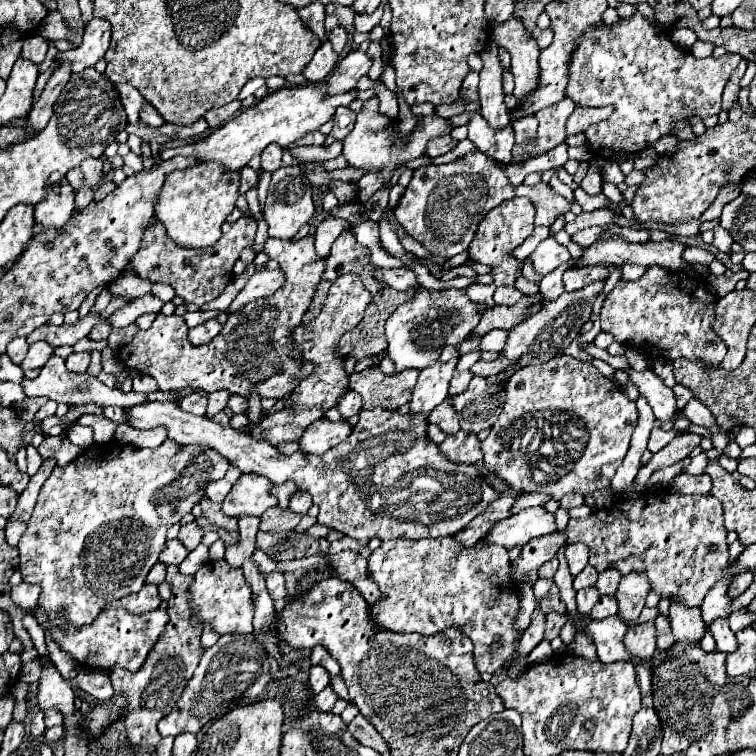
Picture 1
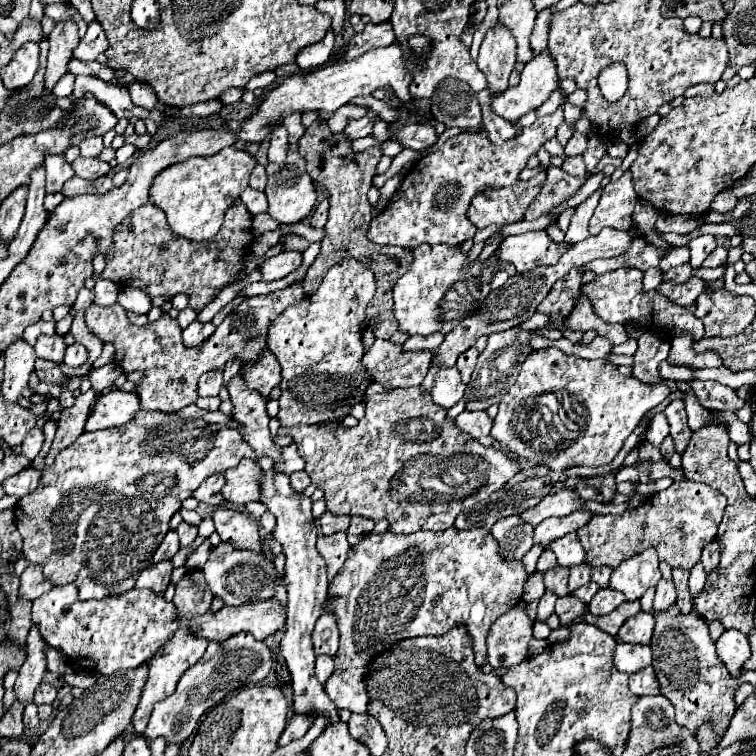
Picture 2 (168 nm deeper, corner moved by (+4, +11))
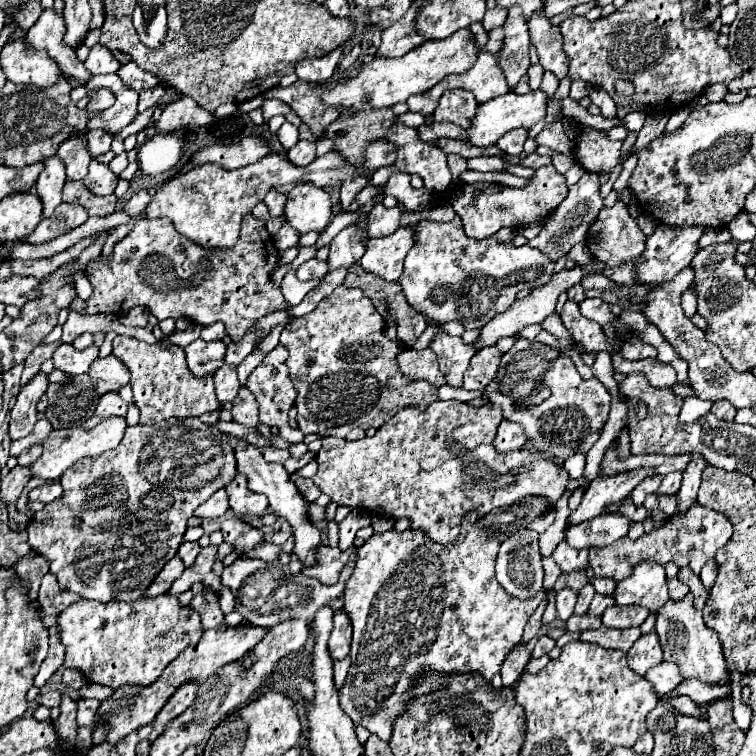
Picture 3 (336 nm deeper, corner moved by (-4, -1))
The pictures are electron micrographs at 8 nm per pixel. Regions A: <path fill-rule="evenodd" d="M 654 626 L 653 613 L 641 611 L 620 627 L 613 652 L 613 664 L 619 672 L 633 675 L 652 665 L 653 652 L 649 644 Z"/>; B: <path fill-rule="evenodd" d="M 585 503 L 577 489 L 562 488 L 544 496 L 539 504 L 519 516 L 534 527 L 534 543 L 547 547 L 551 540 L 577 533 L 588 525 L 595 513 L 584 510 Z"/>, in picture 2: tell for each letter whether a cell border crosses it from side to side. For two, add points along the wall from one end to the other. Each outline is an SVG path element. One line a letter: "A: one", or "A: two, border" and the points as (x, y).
A: two, border (617, 641), (633, 643), (648, 645)
B: two, border (582, 509), (572, 511), (563, 516), (547, 517), (534, 527)

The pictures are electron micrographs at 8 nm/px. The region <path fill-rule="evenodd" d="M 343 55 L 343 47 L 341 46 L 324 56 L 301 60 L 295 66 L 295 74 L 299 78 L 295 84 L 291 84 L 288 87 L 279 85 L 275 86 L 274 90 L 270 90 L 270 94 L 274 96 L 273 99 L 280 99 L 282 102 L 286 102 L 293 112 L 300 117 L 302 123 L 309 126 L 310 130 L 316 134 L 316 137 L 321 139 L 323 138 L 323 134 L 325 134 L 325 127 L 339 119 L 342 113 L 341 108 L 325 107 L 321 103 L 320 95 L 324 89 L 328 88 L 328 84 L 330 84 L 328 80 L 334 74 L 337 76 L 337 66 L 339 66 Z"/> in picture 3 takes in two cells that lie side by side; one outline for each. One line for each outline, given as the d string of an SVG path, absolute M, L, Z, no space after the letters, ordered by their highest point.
M338 47L332 52L318 58L301 60L295 66L295 74L303 82L314 84L330 84L328 80L337 76L337 66L343 58L343 47Z
M297 80L288 87L275 86L270 90L273 99L286 102L293 112L300 117L303 124L310 127L316 137L323 138L325 127L329 126L341 116L341 108L325 107L321 103L320 95L328 84L314 84Z

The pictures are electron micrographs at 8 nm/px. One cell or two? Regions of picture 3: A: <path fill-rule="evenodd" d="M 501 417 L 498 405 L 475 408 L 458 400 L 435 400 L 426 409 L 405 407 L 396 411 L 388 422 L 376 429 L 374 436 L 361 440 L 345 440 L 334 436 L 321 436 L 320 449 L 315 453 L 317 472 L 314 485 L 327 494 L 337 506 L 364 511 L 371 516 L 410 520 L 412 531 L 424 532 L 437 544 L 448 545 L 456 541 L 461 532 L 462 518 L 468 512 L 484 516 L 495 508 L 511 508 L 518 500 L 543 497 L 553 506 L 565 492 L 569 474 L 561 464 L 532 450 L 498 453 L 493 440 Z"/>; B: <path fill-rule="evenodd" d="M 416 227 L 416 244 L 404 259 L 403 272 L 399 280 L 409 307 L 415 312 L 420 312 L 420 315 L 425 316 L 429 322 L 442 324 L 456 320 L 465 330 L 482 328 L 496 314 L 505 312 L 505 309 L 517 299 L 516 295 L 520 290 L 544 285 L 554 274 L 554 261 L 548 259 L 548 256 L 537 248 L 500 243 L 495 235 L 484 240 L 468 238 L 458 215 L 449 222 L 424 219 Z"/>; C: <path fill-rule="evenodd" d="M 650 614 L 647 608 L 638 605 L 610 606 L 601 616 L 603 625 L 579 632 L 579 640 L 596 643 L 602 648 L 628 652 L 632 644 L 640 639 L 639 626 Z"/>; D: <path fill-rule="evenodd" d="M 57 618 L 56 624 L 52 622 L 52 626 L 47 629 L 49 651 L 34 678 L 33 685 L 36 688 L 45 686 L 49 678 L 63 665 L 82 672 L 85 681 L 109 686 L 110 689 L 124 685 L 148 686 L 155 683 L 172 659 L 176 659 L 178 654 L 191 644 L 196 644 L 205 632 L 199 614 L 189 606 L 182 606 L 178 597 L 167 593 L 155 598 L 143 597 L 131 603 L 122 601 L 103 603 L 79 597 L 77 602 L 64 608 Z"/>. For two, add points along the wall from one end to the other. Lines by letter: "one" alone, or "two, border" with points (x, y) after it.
A: one
B: one
C: two, border (603, 625), (615, 628), (638, 627)
D: two, border (56, 624), (59, 641), (64, 647), (63, 664)

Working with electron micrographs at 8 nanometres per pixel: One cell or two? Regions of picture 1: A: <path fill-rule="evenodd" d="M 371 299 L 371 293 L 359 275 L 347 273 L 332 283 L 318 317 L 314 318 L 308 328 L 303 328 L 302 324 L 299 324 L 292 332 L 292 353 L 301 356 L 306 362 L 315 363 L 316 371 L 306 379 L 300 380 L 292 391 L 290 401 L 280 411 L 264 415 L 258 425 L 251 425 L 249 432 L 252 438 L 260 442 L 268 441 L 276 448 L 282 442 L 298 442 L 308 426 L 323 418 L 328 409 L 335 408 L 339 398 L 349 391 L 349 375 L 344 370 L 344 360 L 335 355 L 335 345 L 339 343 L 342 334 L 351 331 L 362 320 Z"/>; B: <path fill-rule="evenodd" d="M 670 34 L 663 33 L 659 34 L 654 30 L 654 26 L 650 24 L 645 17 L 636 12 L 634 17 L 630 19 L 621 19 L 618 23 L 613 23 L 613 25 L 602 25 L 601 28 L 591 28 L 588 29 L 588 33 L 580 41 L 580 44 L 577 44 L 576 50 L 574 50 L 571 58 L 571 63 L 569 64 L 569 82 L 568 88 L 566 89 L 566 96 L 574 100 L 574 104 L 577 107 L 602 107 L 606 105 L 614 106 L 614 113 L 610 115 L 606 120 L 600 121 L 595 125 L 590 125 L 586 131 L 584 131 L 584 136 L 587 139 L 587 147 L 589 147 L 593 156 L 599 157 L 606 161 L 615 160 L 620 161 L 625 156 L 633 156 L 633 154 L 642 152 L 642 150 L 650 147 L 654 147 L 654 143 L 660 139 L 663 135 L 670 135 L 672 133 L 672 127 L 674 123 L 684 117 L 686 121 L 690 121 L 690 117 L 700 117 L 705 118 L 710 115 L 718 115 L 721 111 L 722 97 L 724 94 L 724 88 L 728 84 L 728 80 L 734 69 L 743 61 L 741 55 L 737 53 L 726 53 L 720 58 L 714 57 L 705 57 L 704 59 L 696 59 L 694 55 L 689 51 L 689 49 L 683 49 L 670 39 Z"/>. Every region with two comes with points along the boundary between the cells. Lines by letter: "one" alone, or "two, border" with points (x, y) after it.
A: one
B: one

